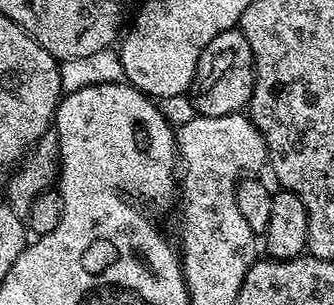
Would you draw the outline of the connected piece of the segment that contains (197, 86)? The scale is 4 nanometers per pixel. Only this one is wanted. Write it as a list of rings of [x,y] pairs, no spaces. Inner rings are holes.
[[[238,27],[230,28],[217,34],[217,38],[213,38],[213,42],[209,42],[205,50],[201,50],[189,99],[200,116],[242,113],[251,103],[254,81],[253,50],[249,50],[249,42],[245,42],[245,34],[239,31]]]

